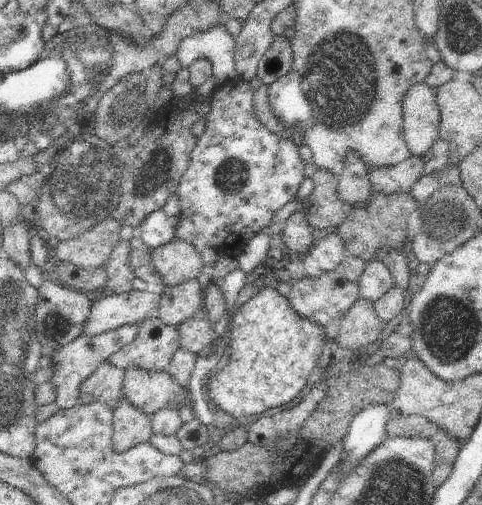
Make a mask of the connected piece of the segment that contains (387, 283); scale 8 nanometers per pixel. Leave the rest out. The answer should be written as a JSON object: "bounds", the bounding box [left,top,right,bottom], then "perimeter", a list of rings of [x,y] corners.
{"bounds":[357,260,394,303],"perimeter":[[[375,260],[367,262],[357,283],[360,296],[372,303],[376,303],[383,294],[394,287],[389,269],[381,261]]]}

